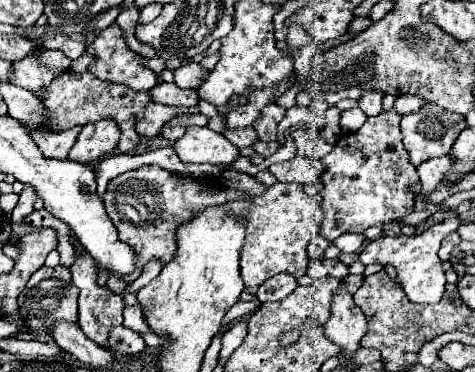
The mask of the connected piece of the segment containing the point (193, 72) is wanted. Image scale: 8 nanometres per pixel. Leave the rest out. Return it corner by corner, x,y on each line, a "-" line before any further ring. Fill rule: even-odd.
188,63
188,65
181,66
174,71
174,81
179,87
194,87
194,89
198,89
196,79
198,77
202,79
206,75
208,75
208,71
202,71
202,67
198,63

